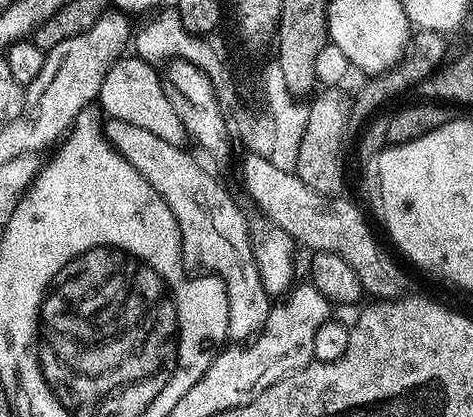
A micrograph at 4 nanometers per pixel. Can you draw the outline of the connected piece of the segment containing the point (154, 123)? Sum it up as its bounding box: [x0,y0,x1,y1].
[97,55,187,146]

